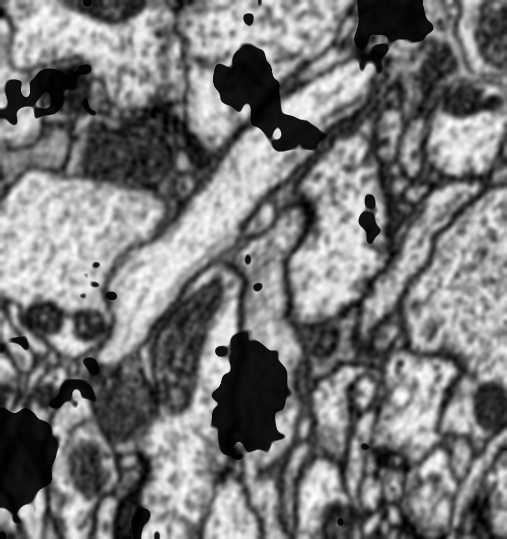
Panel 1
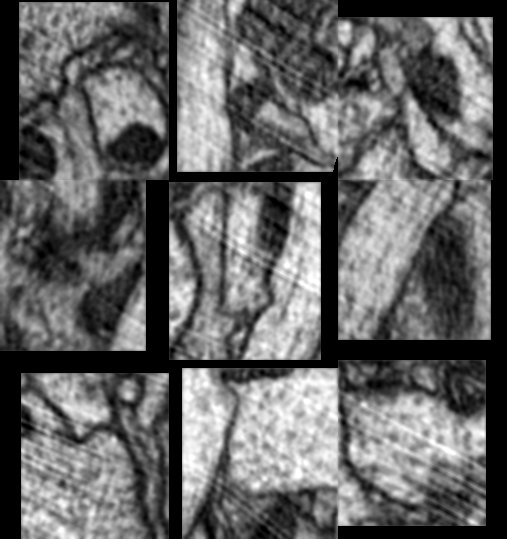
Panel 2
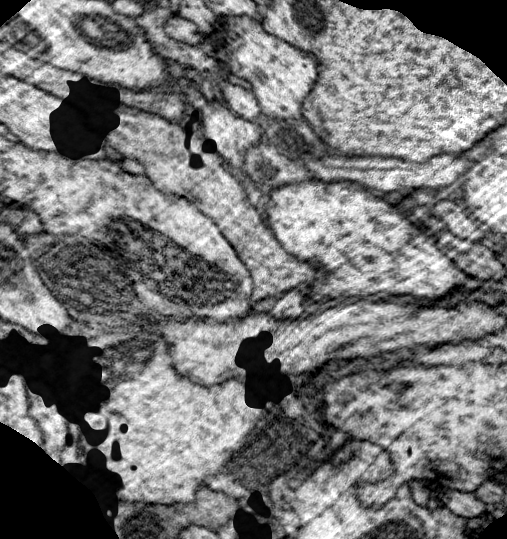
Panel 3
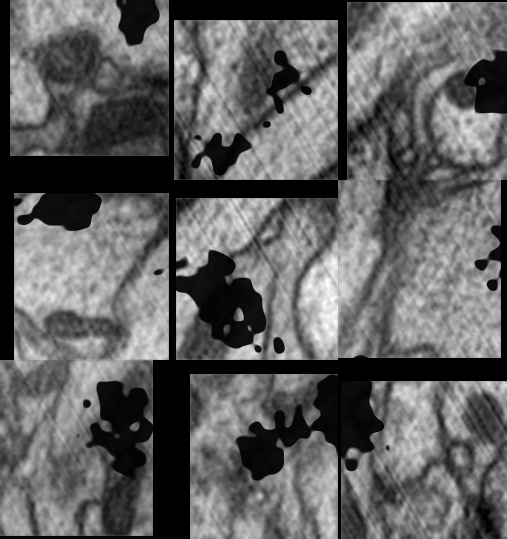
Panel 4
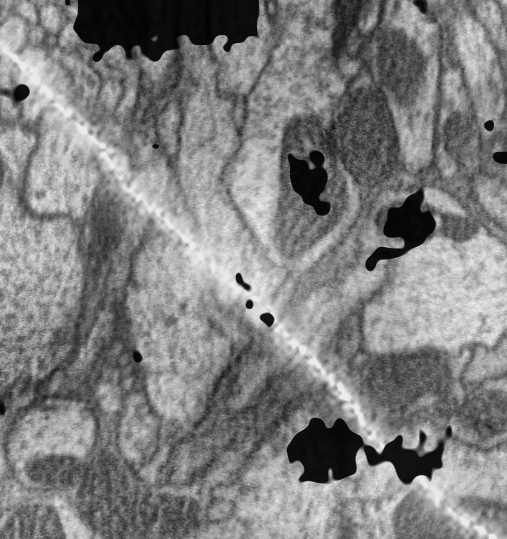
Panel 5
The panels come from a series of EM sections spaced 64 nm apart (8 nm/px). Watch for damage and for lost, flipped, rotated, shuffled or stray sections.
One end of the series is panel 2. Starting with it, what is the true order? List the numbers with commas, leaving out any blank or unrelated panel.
2, 4, 1, 3, 5

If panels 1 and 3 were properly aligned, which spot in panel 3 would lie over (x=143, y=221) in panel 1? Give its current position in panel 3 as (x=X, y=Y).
(x=232, y=401)

